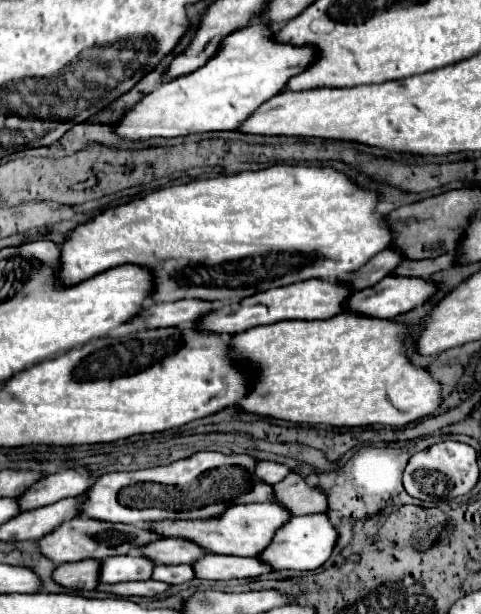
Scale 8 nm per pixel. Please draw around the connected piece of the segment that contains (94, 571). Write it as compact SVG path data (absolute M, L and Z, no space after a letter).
M78 560L74 564L60 564L54 570L54 580L74 590L94 590L100 584L100 560Z

